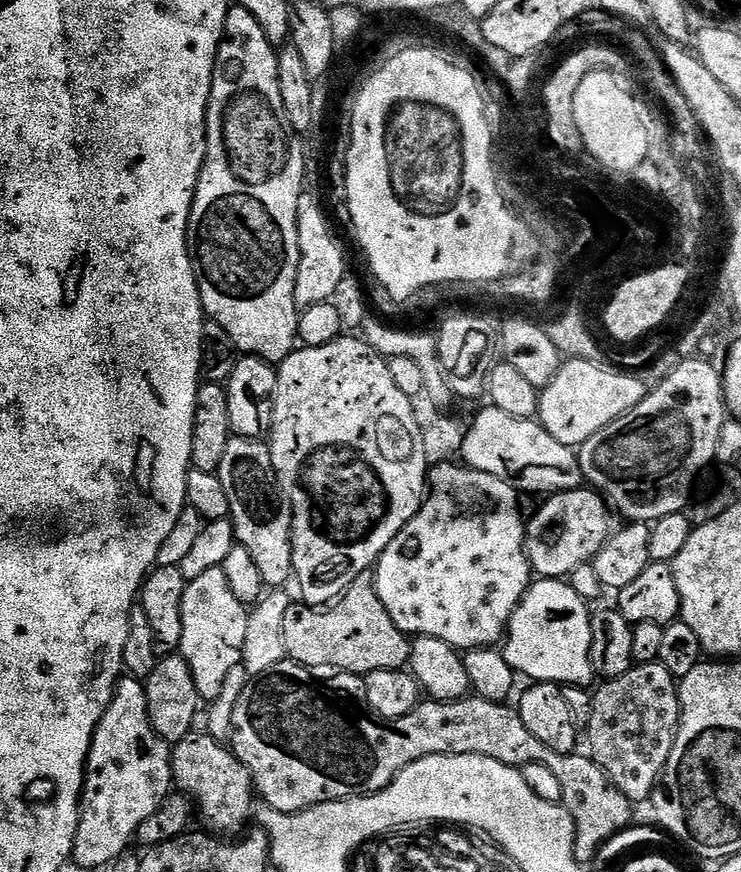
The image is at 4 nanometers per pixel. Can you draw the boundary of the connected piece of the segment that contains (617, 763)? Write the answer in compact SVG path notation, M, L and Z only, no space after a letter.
M659 662L655 664L636 664L629 672L622 674L613 680L604 680L600 689L595 689L592 698L592 707L588 713L588 723L586 731L588 731L588 748L596 765L600 767L604 773L612 780L614 786L618 786L618 790L622 790L625 798L633 802L639 800L647 801L652 795L652 789L660 783L660 776L664 773L666 762L670 758L670 750L674 750L674 742L676 741L676 731L680 729L680 690L678 687L677 677L670 674L670 670L666 670L666 666L662 666Z

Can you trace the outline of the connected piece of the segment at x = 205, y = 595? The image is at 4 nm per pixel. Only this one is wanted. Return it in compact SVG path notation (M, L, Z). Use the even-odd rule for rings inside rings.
M223 568L206 570L206 574L187 581L181 602L182 636L178 652L190 666L201 701L216 700L226 674L241 667L248 615L249 609L230 590Z

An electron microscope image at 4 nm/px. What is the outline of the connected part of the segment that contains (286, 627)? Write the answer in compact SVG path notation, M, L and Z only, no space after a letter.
M371 571L363 572L343 596L323 610L306 610L303 603L292 602L285 612L281 632L287 659L309 670L332 668L328 670L365 677L374 670L407 669L412 658L409 637L394 626L394 618L390 618L386 606L382 606Z

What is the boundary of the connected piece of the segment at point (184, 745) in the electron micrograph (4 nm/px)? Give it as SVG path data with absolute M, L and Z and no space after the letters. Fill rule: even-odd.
M211 734L182 738L171 749L172 779L175 787L189 797L198 816L216 834L232 834L235 828L243 826L254 812L254 785L246 766L221 741Z

